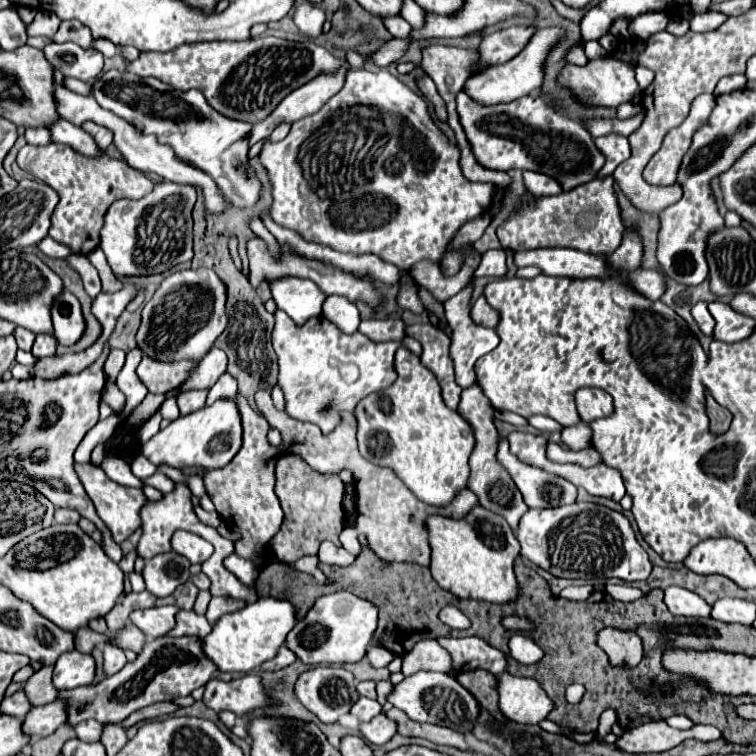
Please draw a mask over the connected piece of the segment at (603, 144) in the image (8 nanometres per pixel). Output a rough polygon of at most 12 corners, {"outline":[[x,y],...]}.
{"outline":[[597,137],[596,148],[606,162],[596,178],[612,176],[631,154],[627,137]]}

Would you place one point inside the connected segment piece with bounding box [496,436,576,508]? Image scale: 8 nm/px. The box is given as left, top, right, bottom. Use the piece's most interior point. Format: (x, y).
(540, 489)

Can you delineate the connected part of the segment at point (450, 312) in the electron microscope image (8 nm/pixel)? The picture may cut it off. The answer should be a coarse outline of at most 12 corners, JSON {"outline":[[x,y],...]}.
{"outline":[[472,280],[444,304],[456,382],[476,382],[474,362],[500,342],[470,318]]}

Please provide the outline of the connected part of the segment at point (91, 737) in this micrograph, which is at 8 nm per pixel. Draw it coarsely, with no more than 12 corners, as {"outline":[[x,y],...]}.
{"outline":[[94,720],[74,726],[76,738],[84,742],[100,740],[102,724]]}

